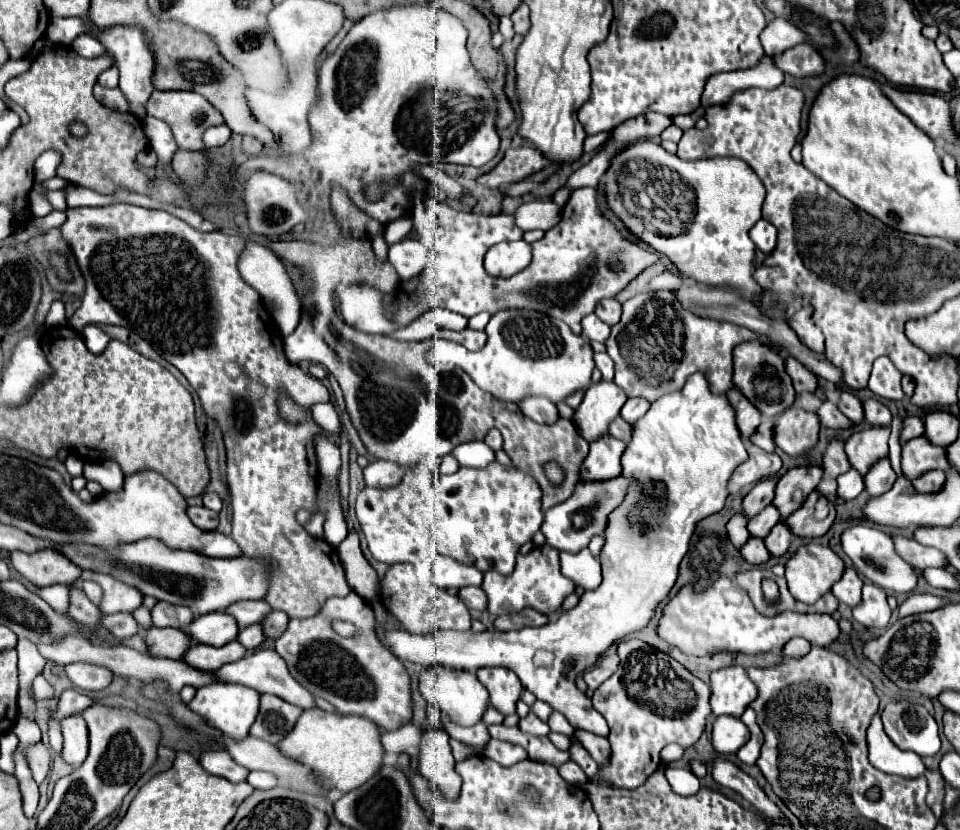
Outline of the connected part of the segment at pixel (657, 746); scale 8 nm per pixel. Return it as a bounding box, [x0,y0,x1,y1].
[591,639,709,787]

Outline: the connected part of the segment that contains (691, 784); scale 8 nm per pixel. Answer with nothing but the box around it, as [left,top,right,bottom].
[667,767,699,795]

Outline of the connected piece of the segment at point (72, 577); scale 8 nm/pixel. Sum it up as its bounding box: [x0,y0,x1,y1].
[9,551,81,587]

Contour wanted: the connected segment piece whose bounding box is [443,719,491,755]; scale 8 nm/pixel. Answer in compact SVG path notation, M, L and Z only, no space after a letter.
M443 719L443 725L445 725L445 731L447 731L453 739L471 745L471 747L477 751L477 755L481 755L481 753L485 751L485 745L487 745L489 739L491 739L485 723L477 723L477 725L473 725L473 727L457 727L455 723L449 723L447 719Z

